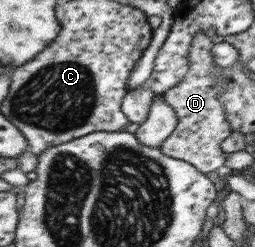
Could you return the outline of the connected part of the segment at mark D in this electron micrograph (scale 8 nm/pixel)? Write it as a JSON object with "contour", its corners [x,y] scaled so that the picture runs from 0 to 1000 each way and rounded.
{"contour":[[[800,126],[765,130],[733,194],[737,283],[675,356],[635,381],[639,401],[690,462],[690,514],[627,583],[627,615],[643,632],[737,656],[769,692],[800,709],[847,692],[875,668],[882,648],[863,607],[863,579],[886,567],[910,530],[902,506],[886,498],[886,453],[871,441],[851,389],[878,352],[914,344],[914,328],[894,316],[859,316],[859,324],[835,316],[859,271],[839,259],[824,211],[831,182]]]}

